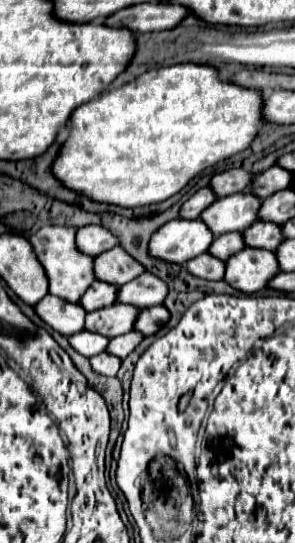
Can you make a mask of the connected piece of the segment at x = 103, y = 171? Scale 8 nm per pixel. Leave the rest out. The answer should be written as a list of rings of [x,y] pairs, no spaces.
[[[183,63],[151,69],[99,99],[83,103],[71,113],[71,131],[51,165],[51,173],[63,187],[97,203],[119,207],[161,203],[181,191],[205,167],[229,159],[251,145],[263,123],[259,117],[259,101],[261,93],[251,93],[251,89],[221,81],[215,67],[209,65]]]

